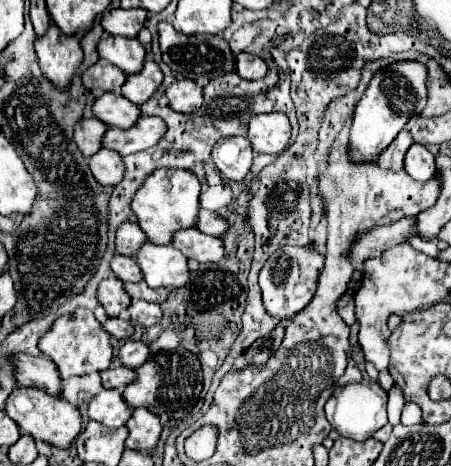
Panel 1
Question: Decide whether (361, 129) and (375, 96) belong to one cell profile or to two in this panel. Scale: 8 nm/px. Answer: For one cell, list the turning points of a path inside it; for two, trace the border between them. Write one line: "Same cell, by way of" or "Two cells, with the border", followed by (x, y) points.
Same cell, by way of (366, 111)

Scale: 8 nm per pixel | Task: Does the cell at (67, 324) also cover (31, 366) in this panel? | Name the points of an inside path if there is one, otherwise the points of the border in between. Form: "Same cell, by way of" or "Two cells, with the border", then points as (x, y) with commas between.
Two cells, with the border (43, 356), (50, 358), (52, 361), (54, 361), (54, 363), (56, 363), (60, 372), (60, 377), (62, 377), (62, 379), (65, 382)

